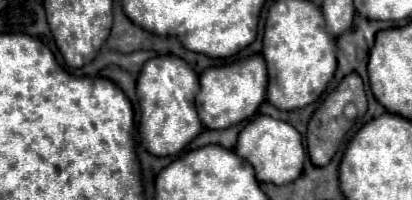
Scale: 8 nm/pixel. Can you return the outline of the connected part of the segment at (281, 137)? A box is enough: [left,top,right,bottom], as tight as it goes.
[234,114,304,184]

